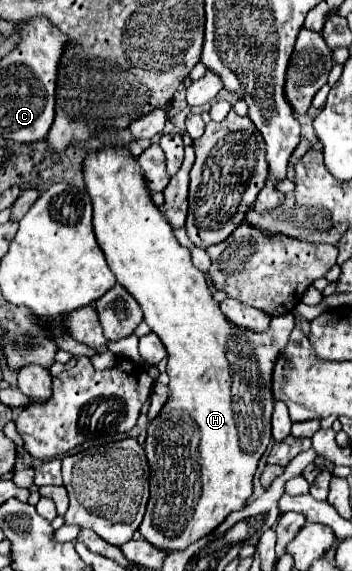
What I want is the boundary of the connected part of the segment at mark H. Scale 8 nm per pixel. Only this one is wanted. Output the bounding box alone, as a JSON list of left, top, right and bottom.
[83,145,293,551]

